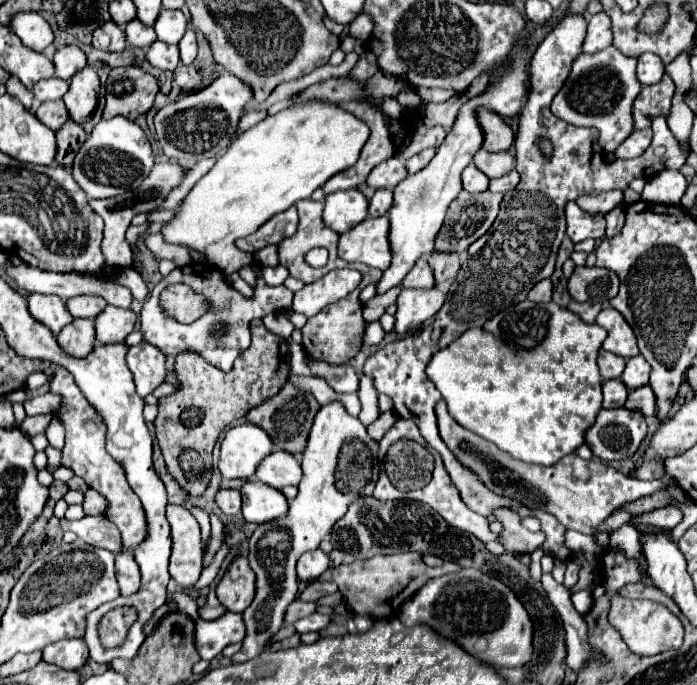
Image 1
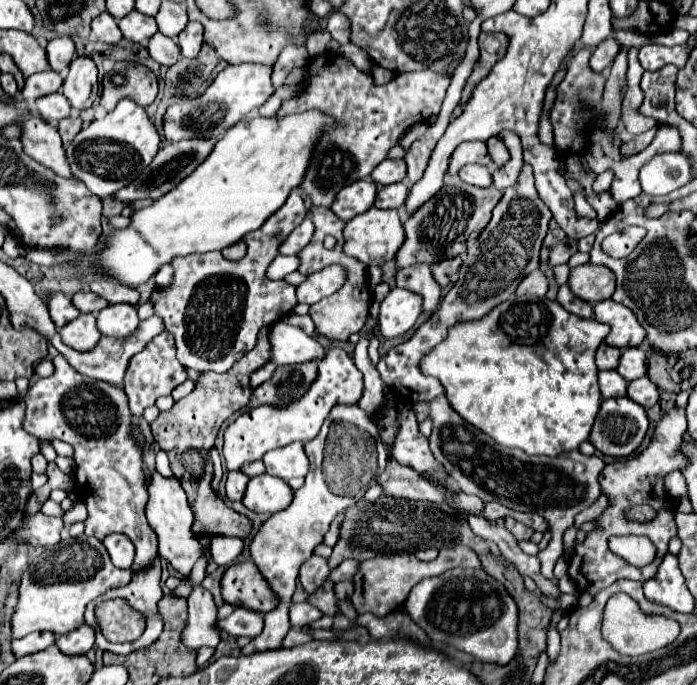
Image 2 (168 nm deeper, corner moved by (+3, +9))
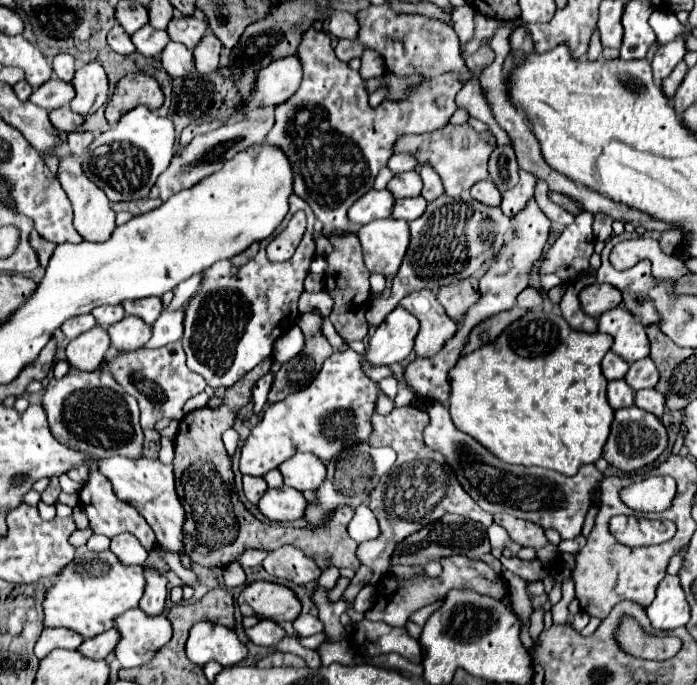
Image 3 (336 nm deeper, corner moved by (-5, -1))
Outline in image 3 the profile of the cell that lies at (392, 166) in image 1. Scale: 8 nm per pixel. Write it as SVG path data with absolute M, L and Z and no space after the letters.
M415 170L397 174L387 184L387 190L395 198L413 198L413 196L419 196L421 194L421 188L423 188L423 180L421 180L419 172L415 172Z

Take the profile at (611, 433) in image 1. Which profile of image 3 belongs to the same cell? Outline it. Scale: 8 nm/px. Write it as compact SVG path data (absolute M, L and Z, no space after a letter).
M637 406L621 408L621 410L615 410L615 420L611 424L611 436L603 448L603 458L617 470L629 474L629 472L635 472L635 470L641 470L653 464L667 448L667 440L669 440L667 428L657 416L643 412Z

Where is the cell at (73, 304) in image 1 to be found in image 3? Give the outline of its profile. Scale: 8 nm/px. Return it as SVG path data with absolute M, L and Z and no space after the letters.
M105 306L105 308L95 308L91 314L95 316L97 324L103 326L103 328L107 328L107 326L111 326L111 324L115 324L115 322L119 322L119 320L125 318L125 310L123 310L123 306Z

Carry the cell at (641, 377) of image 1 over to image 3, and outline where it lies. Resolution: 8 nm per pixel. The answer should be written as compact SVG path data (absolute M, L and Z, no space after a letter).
M647 356L647 358L641 358L629 366L625 380L635 392L643 390L643 388L655 388L657 380L659 380L659 372L657 372L653 360Z

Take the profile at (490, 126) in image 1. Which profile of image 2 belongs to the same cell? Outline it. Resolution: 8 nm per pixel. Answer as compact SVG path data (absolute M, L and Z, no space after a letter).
M499 136L489 138L489 140L487 140L487 148L489 148L489 154L491 154L491 158L493 158L493 162L495 162L497 166L503 166L503 164L509 160L509 150L507 150L507 146L501 142Z

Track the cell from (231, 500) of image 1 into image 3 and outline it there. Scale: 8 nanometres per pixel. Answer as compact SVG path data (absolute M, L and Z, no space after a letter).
M243 476L243 490L247 500L251 504L257 504L267 490L267 482L263 480L263 476Z

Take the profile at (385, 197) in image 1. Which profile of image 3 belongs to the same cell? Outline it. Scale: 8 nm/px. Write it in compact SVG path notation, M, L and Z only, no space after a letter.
M417 196L417 198L401 198L395 202L393 206L393 218L399 218L399 220L415 220L417 216L421 216L427 208L427 202L423 196Z

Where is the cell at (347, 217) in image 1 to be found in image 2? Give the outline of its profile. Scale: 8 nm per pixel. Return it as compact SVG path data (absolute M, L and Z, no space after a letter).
M367 178L367 180L357 180L351 186L345 186L341 194L337 194L331 210L341 218L341 220L351 220L361 212L367 212L373 206L373 200L377 196L377 186Z

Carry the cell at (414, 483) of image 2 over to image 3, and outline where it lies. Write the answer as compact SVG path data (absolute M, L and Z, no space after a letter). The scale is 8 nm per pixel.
M413 406L395 408L389 416L373 414L373 434L369 444L373 446L391 446L397 452L397 460L393 468L381 476L379 484L369 494L369 508L379 520L381 536L377 540L369 540L359 544L357 556L363 564L367 564L373 570L373 584L385 576L387 568L391 566L391 554L393 548L405 540L405 536L411 536L413 532L419 532L423 526L431 524L433 520L439 520L445 512L461 514L471 520L481 522L483 526L491 526L493 516L479 508L477 502L469 498L469 494L461 488L457 476L453 476L453 470L445 462L445 458L423 444L423 430L429 424L429 414L425 410L417 410Z

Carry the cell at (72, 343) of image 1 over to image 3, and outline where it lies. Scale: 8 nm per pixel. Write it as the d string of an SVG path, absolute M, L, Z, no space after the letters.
M95 326L89 332L83 332L67 346L67 360L73 368L93 372L101 366L105 352L109 348L109 334L105 328Z

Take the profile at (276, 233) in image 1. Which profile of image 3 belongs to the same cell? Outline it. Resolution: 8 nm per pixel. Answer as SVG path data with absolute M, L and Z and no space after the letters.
M293 194L287 216L293 216L297 210L305 210L307 230L291 260L283 264L269 262L265 256L267 240L263 240L257 256L241 268L235 268L229 260L213 264L205 272L199 294L185 306L183 350L187 354L187 366L201 374L213 388L229 388L241 380L261 360L271 356L275 340L297 322L297 300L303 292L311 258L315 256L315 214L305 200Z

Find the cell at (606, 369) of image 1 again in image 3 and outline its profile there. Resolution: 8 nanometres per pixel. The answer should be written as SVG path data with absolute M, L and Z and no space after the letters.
M607 352L605 354L605 358L603 358L603 376L607 378L607 380L621 380L623 376L625 376L625 372L627 372L627 368L629 368L629 364L625 362L625 360L621 360L615 352Z

